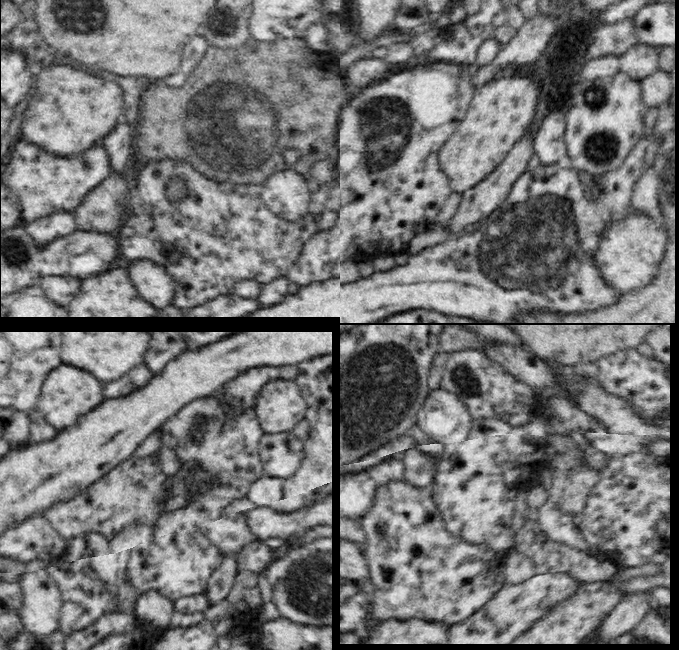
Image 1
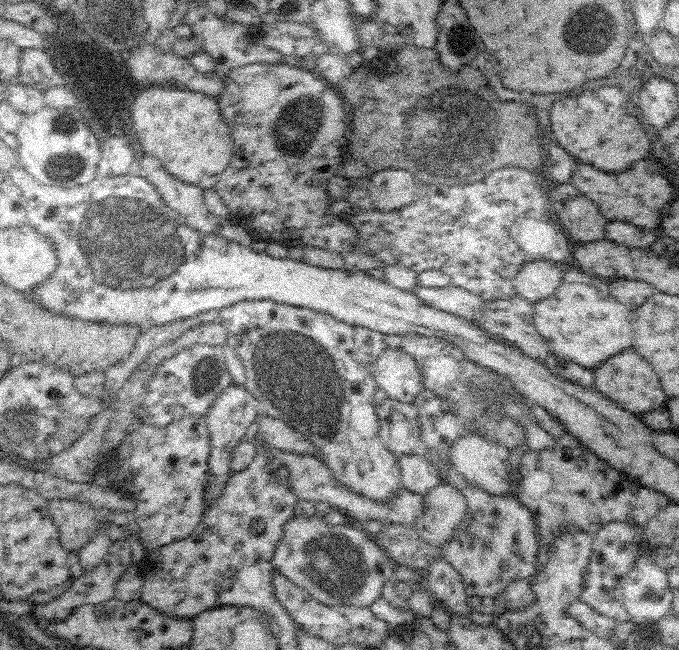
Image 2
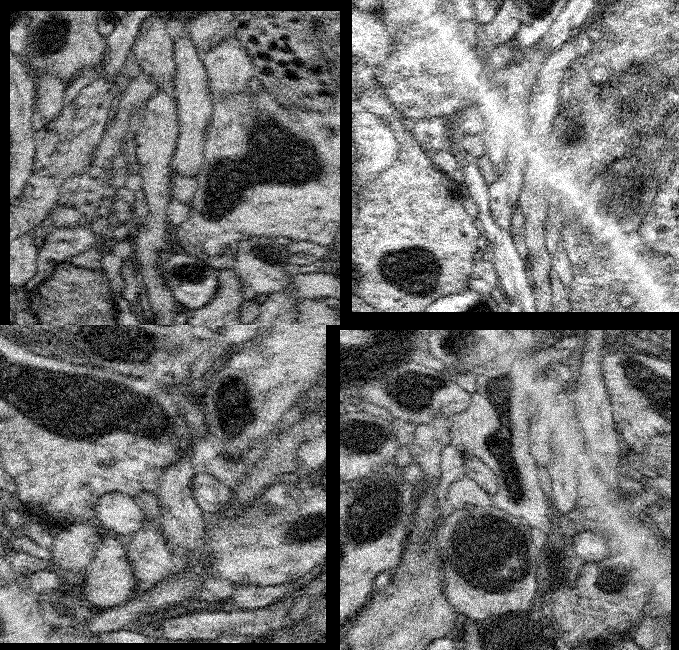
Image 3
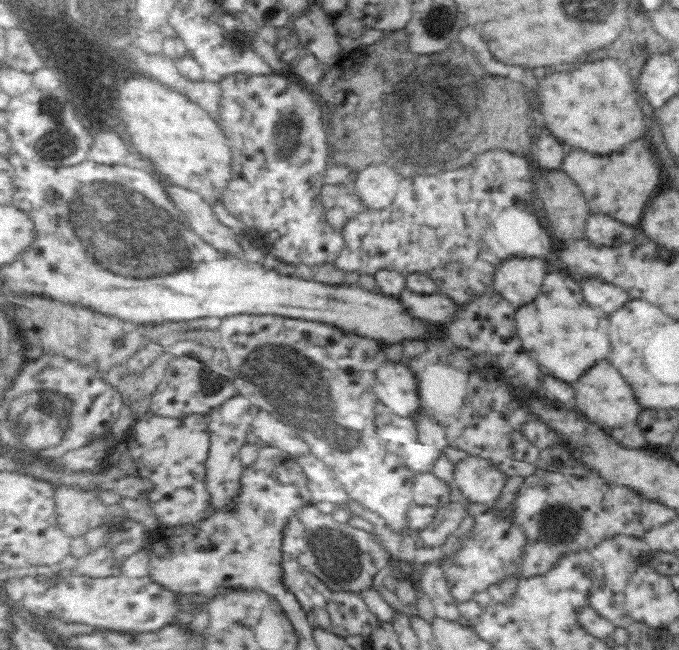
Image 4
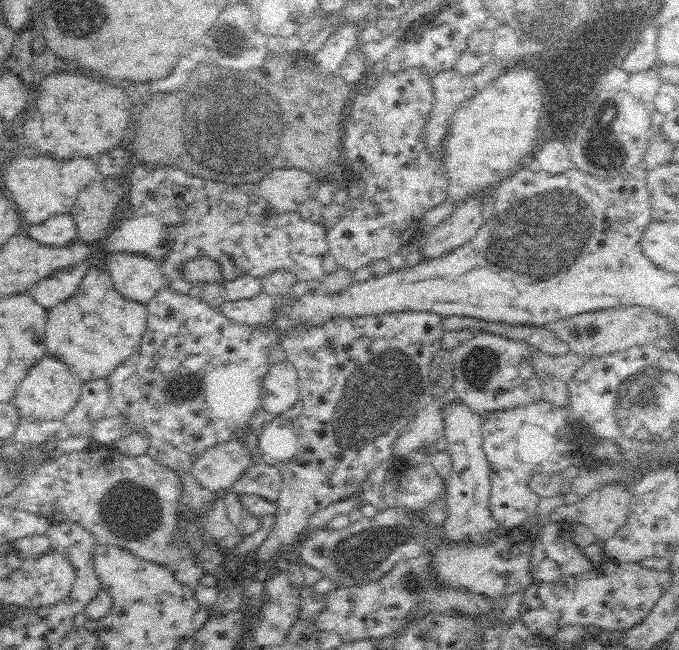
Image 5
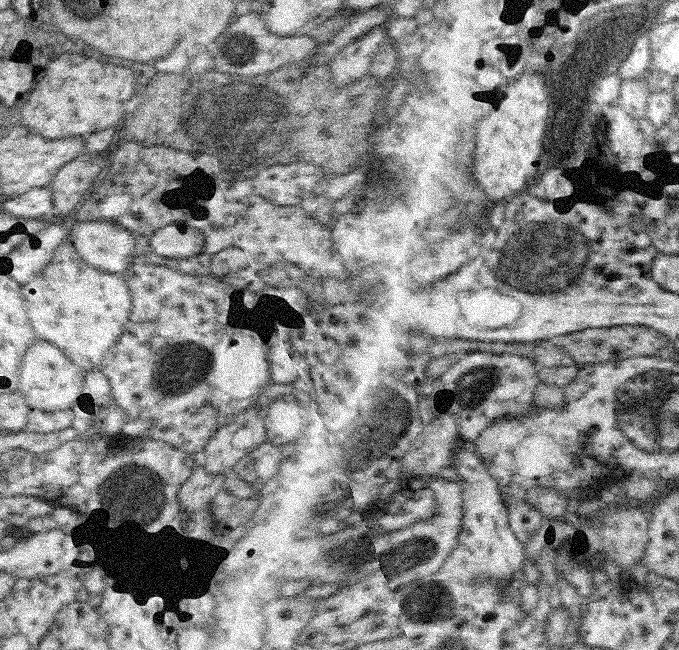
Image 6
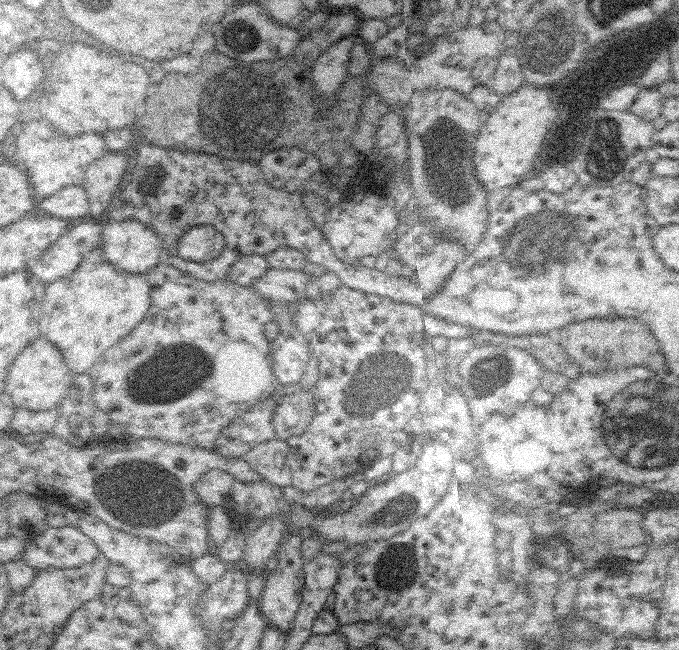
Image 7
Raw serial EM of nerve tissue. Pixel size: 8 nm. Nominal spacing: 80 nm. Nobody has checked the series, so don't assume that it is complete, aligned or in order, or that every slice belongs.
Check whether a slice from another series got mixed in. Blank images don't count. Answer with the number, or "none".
3

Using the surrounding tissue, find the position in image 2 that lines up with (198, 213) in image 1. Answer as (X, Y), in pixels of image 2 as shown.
(484, 216)

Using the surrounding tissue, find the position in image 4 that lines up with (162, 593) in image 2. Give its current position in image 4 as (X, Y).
(176, 571)

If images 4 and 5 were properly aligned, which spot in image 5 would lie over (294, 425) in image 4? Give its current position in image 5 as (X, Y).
(395, 430)

